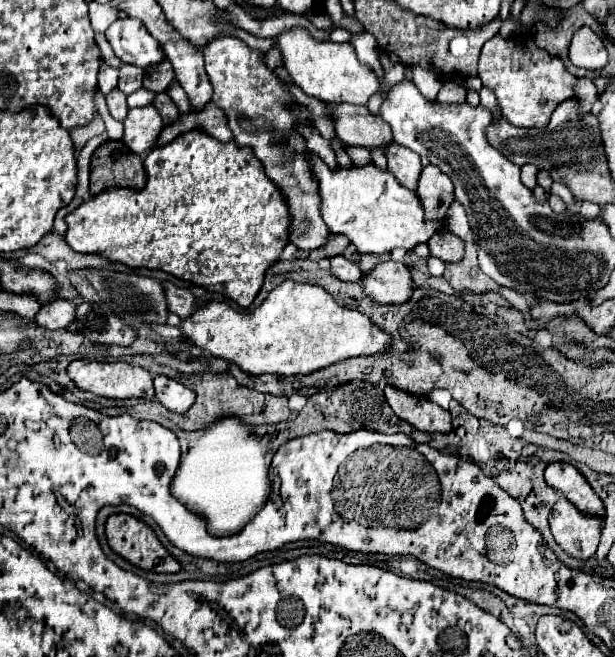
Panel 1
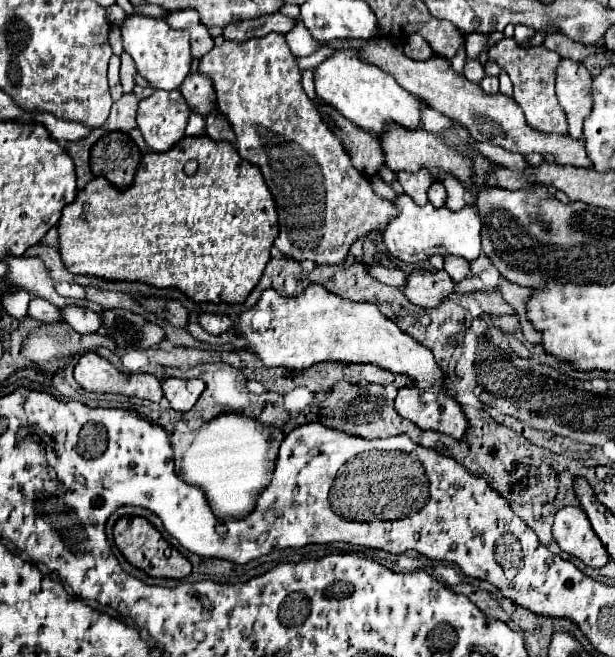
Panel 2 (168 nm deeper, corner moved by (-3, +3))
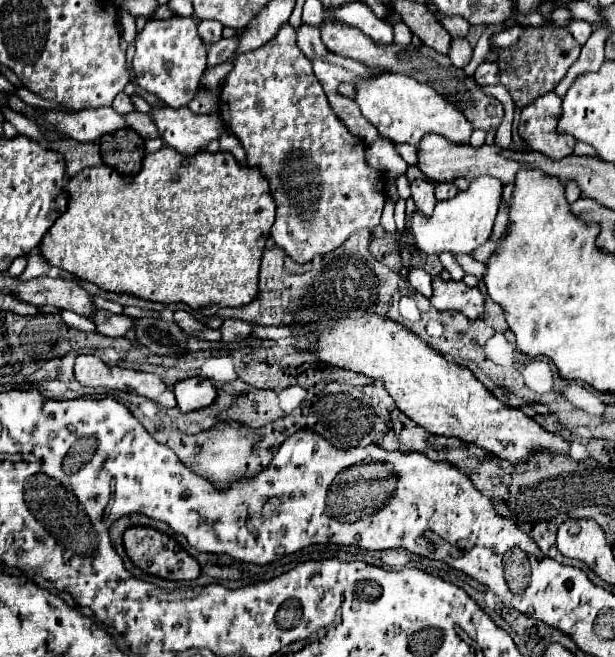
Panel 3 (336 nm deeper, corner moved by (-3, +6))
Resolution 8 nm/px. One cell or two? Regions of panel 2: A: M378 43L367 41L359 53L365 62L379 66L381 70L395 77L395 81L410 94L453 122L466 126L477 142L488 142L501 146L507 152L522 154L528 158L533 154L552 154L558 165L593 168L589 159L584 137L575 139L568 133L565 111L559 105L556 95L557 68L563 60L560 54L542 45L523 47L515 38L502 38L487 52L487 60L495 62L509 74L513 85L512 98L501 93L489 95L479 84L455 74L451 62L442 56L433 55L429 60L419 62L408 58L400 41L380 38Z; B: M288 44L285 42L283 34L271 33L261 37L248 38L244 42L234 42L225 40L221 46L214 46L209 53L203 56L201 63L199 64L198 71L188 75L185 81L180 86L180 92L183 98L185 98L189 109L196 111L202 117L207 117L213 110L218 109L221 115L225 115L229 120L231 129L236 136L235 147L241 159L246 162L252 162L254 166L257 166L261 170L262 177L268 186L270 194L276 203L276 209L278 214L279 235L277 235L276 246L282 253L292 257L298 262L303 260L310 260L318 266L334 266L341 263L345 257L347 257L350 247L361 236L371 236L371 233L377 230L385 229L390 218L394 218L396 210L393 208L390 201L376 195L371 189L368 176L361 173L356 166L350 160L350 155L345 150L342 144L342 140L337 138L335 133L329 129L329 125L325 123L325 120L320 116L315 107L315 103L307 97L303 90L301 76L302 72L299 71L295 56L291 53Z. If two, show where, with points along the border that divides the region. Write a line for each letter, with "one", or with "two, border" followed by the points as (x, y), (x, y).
A: two, border (512, 97), (521, 108), (525, 121), (539, 132), (568, 133)
B: two, border (198, 71), (210, 79), (214, 89), (215, 106), (217, 108)

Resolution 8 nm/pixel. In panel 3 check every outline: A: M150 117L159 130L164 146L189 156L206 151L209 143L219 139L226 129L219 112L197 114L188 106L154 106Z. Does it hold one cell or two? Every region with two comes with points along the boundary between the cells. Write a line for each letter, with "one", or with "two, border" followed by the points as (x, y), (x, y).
A: one

